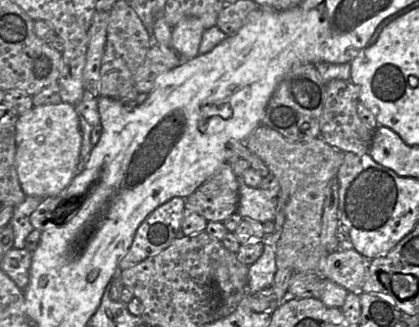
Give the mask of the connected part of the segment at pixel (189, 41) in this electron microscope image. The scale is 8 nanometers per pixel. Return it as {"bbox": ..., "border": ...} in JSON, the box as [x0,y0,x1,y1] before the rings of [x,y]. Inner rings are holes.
{"bbox":[172,17,205,60],"border":[[[186,17],[172,27],[172,49],[184,60],[191,60],[199,55],[199,47],[205,27],[200,19]]]}

